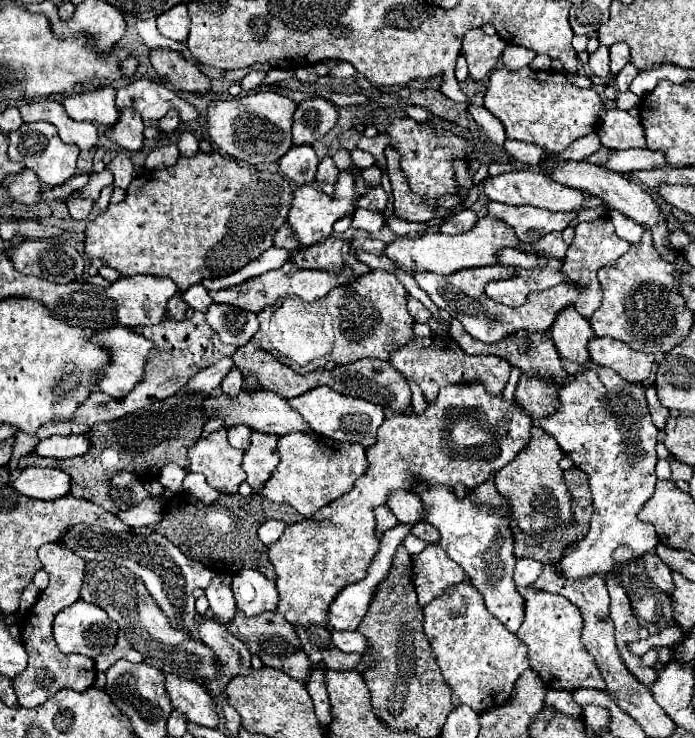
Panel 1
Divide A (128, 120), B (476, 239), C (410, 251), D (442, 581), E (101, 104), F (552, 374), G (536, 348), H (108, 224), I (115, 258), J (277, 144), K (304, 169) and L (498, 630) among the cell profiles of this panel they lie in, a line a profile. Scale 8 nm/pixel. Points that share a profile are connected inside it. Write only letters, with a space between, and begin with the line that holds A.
A
B C
D
E
F G
H I
J
K
L

